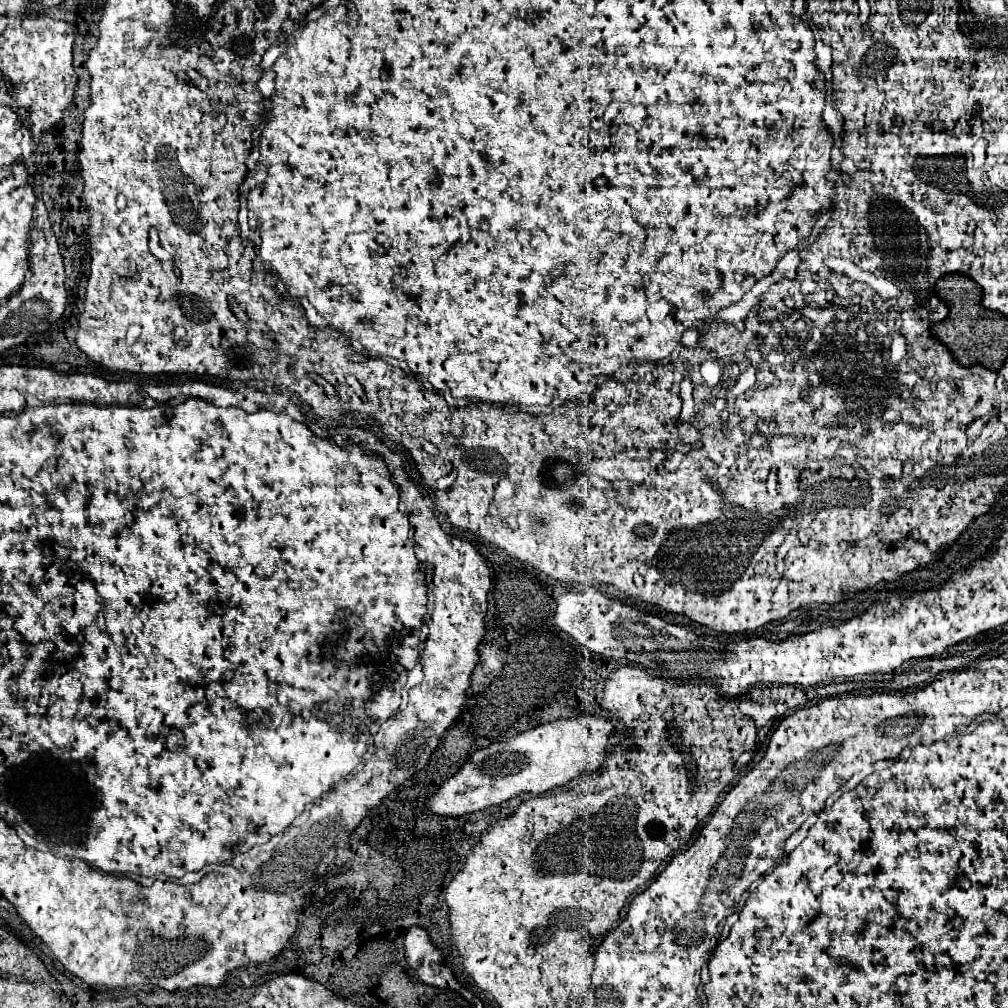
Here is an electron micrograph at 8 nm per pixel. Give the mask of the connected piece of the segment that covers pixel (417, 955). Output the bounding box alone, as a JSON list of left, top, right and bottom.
[404,927,458,989]

